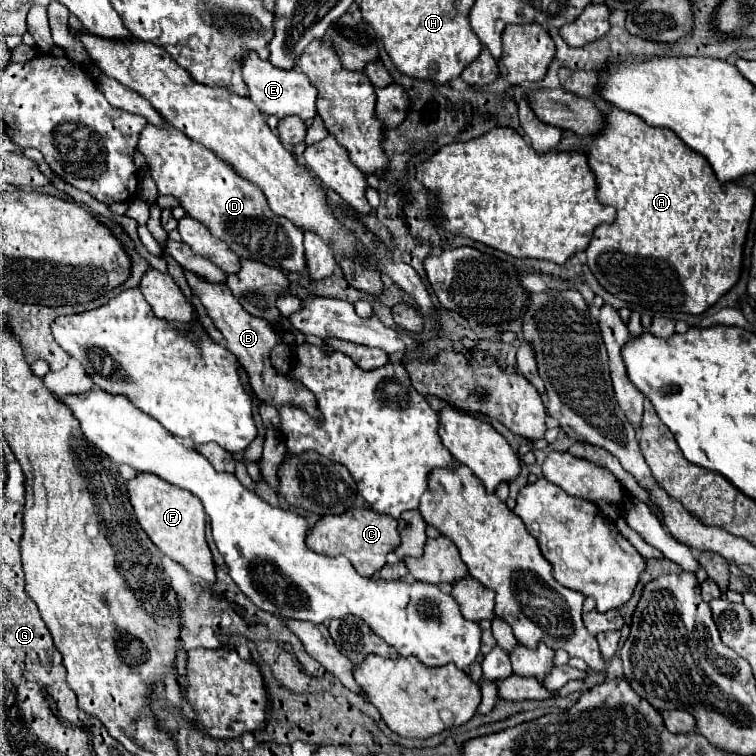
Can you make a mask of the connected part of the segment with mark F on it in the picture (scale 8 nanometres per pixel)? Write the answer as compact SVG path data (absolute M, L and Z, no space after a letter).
M139 473L135 479L131 479L127 483L127 491L139 525L149 535L149 539L163 551L163 555L171 557L189 573L205 579L207 583L215 583L215 563L205 541L207 515L201 501L193 493L169 485L167 481L149 473Z

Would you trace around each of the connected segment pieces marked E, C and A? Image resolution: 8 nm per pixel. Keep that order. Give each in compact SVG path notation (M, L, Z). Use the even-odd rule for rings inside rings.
M249 53L243 61L243 79L249 87L249 99L265 115L275 115L279 119L283 119L287 115L297 115L303 121L313 119L317 115L317 109L315 109L317 89L311 85L309 77L303 75L299 69L285 71L285 69L271 65L269 61L259 59L257 53Z
M349 509L343 515L325 515L309 533L307 547L321 555L345 555L359 575L371 577L385 565L387 553L399 545L397 521L373 509Z
M615 109L605 115L605 129L593 139L589 167L597 175L599 201L617 209L615 223L603 223L587 247L587 265L615 297L655 313L699 315L717 303L741 277L743 245L755 205L749 187L721 183L705 157L689 149L671 129L647 125L641 117Z

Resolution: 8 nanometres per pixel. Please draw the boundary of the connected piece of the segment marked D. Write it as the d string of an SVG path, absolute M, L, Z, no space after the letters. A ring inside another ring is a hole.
M147 125L139 137L137 149L145 155L159 193L175 197L187 215L201 221L215 237L229 243L233 253L283 271L307 269L303 229L295 227L285 217L279 221L279 215L269 209L263 191L235 173L235 169L211 149L191 141L171 125L167 125L167 129Z

